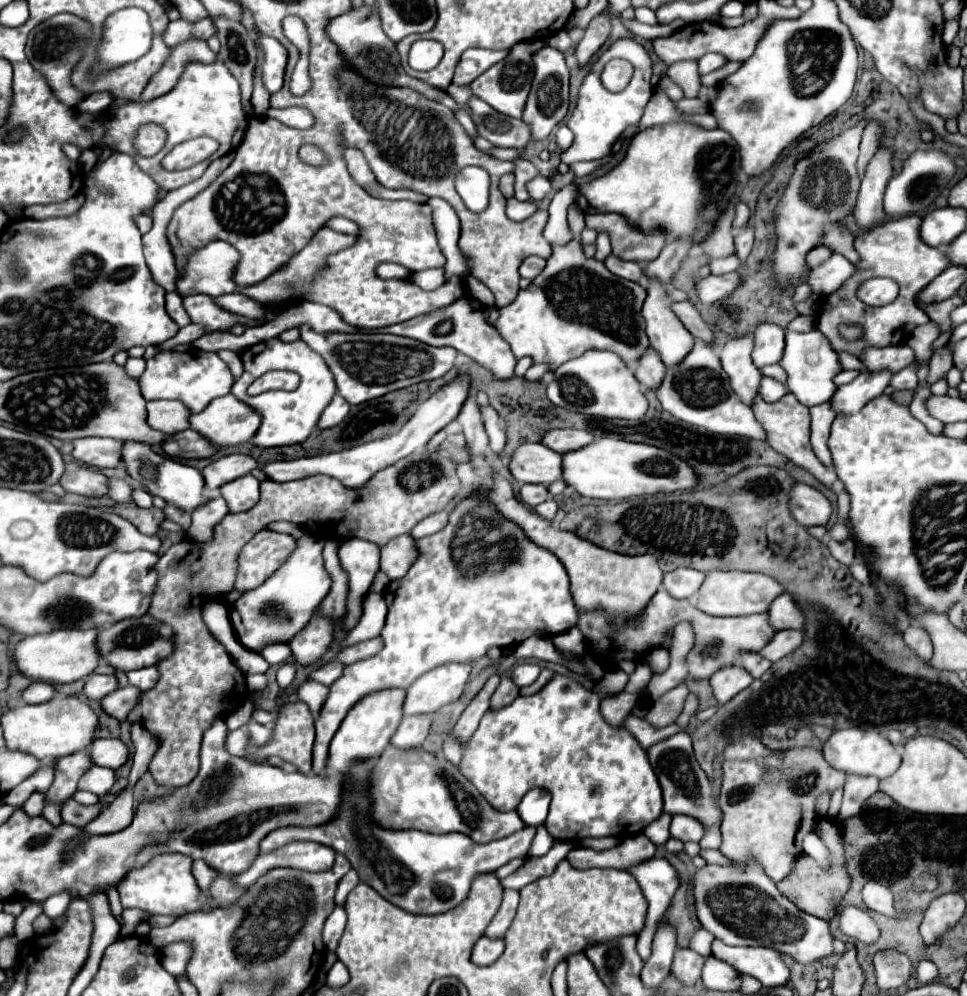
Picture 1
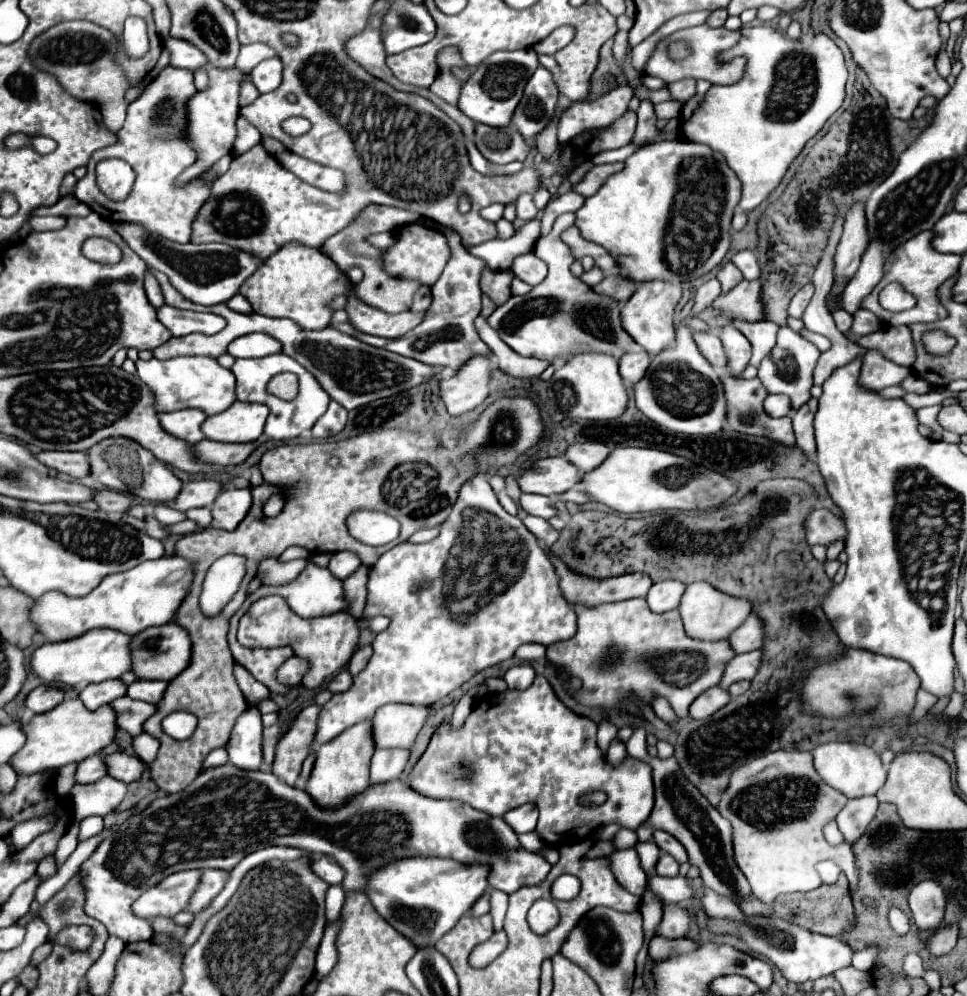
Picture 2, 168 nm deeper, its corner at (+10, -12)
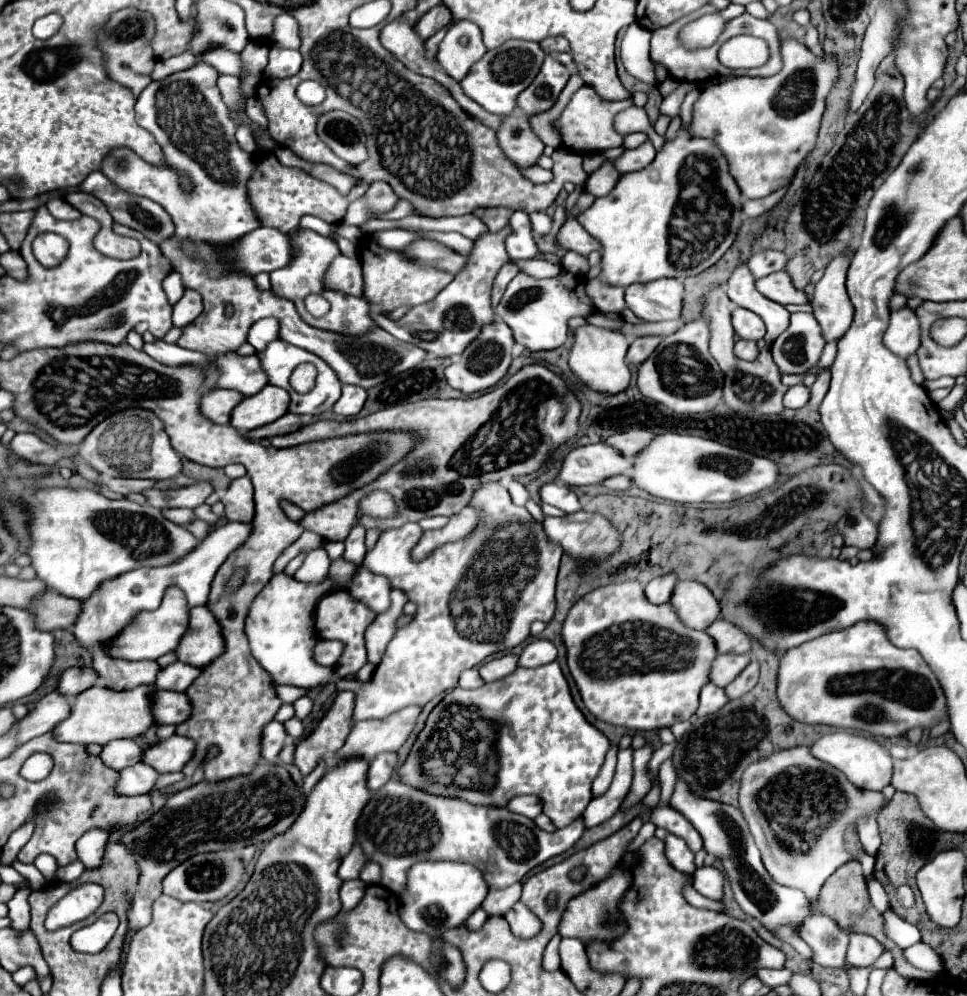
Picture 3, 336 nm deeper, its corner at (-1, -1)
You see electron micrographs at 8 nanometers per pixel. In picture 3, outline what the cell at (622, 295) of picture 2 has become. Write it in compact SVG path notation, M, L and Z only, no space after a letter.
M601 278L587 280L587 294L595 302L595 308L601 312L617 312L621 314L625 310L625 288L621 286L607 286Z

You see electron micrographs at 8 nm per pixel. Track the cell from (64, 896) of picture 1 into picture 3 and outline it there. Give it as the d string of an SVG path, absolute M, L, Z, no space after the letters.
M91 882L75 886L49 910L45 927L49 931L55 931L63 926L69 926L73 922L85 920L99 908L101 902L103 902L101 886L91 884Z

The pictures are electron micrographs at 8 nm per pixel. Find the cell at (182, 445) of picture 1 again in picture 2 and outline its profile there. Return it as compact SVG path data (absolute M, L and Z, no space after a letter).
M204 439L194 445L194 451L198 459L202 459L208 465L240 465L248 459L248 455L260 445L262 441L256 439L252 443L216 443L210 439Z

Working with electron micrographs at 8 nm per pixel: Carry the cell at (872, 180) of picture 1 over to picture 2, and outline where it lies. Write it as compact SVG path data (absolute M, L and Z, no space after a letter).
M856 203L856 209L848 213L844 221L844 233L834 253L834 283L830 293L826 295L826 307L830 313L838 309L836 301L842 295L846 283L852 279L860 265L860 257L864 255L864 245L868 243L868 235L864 229L864 205Z

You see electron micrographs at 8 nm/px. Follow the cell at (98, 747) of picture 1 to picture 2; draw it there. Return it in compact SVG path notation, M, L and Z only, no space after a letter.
M126 753L104 755L104 761L108 761L108 775L126 783L140 781L142 771L146 769L146 763L142 759L134 755L126 755Z

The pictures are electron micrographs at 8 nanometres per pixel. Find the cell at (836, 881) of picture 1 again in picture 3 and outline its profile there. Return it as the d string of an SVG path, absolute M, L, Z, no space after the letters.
M845 862L843 866L839 866L829 878L827 882L823 884L823 890L819 894L819 902L813 904L813 910L819 912L819 914L825 914L829 918L833 918L841 930L845 932L861 932L861 934L869 934L873 938L877 938L887 950L893 952L893 958L895 958L895 970L899 974L903 974L903 978L911 978L911 980L929 980L933 978L931 972L923 972L923 970L917 970L913 968L901 954L901 948L897 948L891 940L885 938L883 934L883 916L871 906L869 902L869 894L867 894L867 886L865 886L865 876L861 872L861 866L859 862Z

